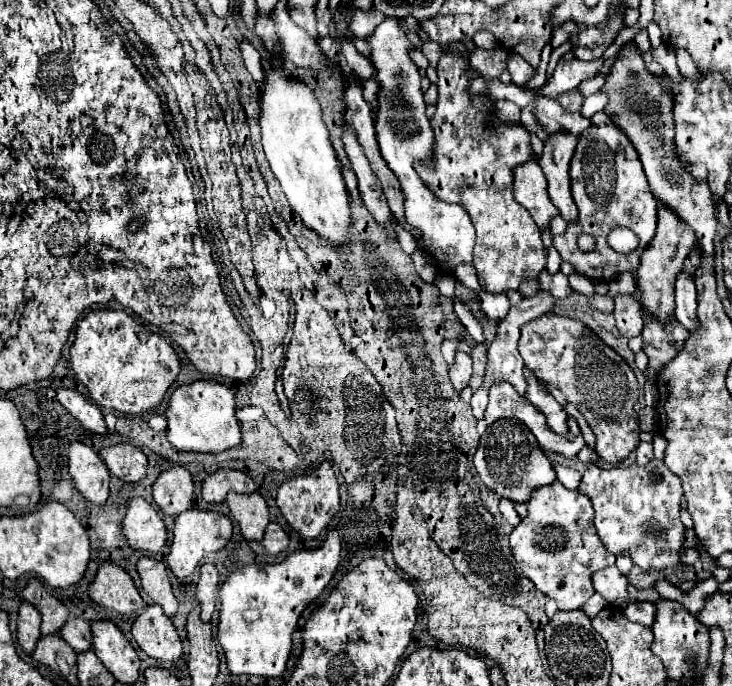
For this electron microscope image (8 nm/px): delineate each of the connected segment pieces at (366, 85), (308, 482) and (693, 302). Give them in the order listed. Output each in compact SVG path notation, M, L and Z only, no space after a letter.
M361 80L361 88L363 88L363 98L367 104L375 104L377 102L377 94L379 94L379 86L373 80Z
M323 462L315 472L289 478L277 492L277 506L287 524L305 540L315 540L339 512L339 484L329 462Z
M681 270L675 282L675 318L691 332L695 330L695 314L697 314L697 292L693 274L689 270Z

